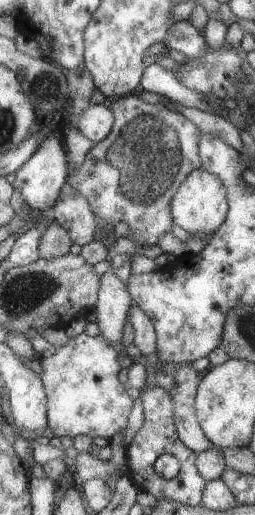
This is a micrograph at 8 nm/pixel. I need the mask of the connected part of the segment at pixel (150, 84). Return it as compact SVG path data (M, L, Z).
M156 63L150 64L143 69L141 76L139 90L164 96L172 103L178 102L183 107L195 107L205 113L214 114L214 110L208 108L202 94L186 89L172 72L165 70L162 66Z

